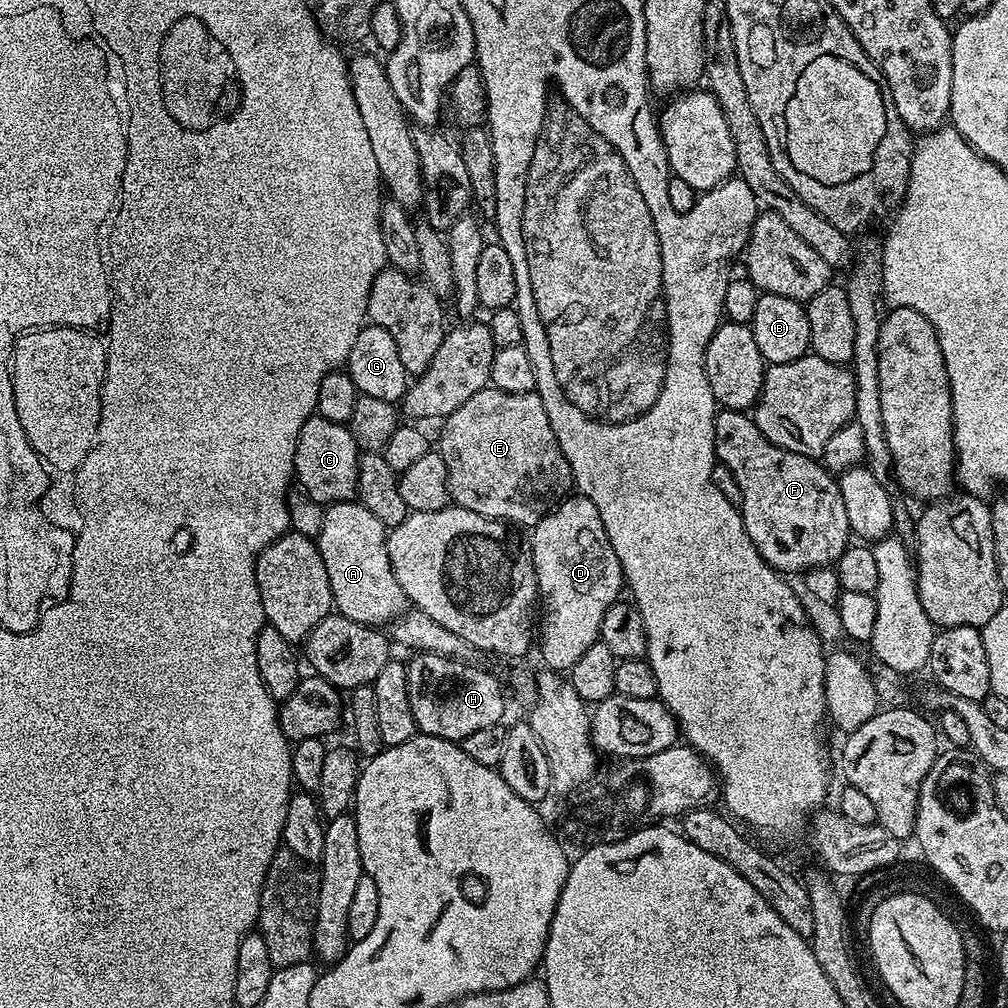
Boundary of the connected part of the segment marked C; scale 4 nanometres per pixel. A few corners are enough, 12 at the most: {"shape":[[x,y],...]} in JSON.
{"shape":[[313,414],[294,476],[319,504],[356,495],[360,455],[345,423]]}

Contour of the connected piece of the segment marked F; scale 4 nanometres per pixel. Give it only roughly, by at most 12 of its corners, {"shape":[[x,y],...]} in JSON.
{"shape":[[717,411],[758,554],[781,574],[835,565],[850,543],[837,477]]}

